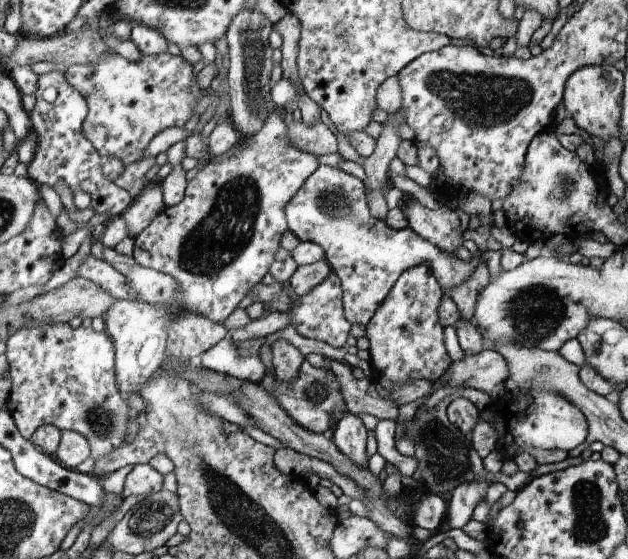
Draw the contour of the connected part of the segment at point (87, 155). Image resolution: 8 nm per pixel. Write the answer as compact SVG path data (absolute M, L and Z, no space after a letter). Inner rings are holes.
M60 71L41 74L35 96L36 104L30 112L30 119L31 130L38 135L39 143L36 156L27 165L27 176L38 185L48 184L53 187L60 182L70 190L72 196L79 191L88 192L91 196L91 208L95 212L102 212L113 218L123 214L133 198L128 191L104 176L104 159L82 132L82 123L88 114L86 99L62 78Z

